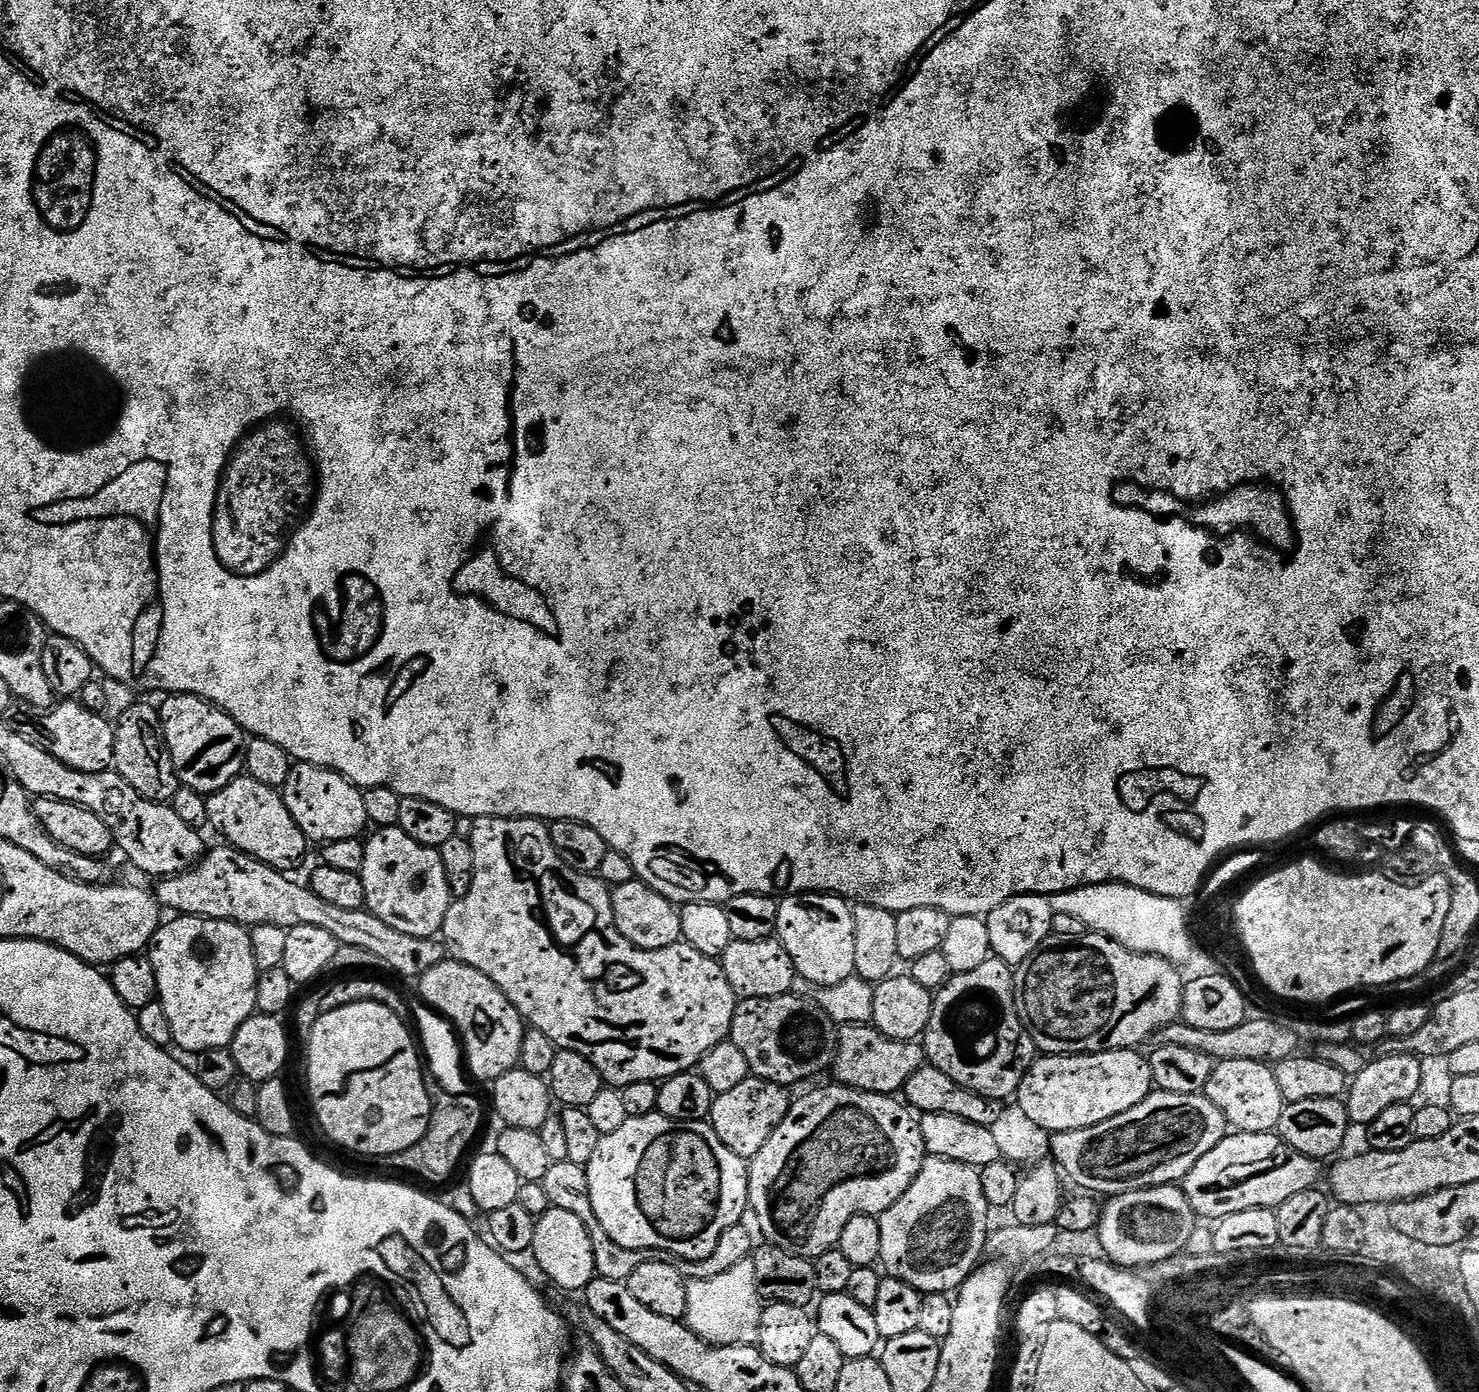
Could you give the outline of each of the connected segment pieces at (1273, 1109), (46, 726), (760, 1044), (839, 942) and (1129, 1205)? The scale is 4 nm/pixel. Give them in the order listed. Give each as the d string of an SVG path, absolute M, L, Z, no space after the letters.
M1221 1060L1213 1067L1202 1092L1210 1102L1214 1102L1214 1106L1218 1106L1218 1110L1222 1110L1229 1129L1236 1132L1275 1133L1286 1103L1282 1098L1282 1089L1278 1087L1275 1071L1262 1062Z
M68 698L63 704L64 716L48 716L52 714L37 714L32 705L16 702L7 714L6 722L22 734L22 738L34 742L34 746L42 746L42 750L54 754L54 758L66 762L71 768L83 772L109 771L113 767L116 741L113 721L107 715L90 711L79 699Z
M796 995L750 998L737 1003L730 1043L742 1050L755 1079L793 1086L833 1067L838 1047L837 1024L821 1008Z
M827 892L788 894L778 903L778 922L775 939L786 946L796 967L797 977L808 986L825 988L838 986L856 975L854 966L853 905L843 896Z
M1163 1184L1111 1197L1100 1213L1098 1233L1105 1257L1122 1269L1139 1270L1183 1253L1192 1240L1198 1217L1183 1187Z

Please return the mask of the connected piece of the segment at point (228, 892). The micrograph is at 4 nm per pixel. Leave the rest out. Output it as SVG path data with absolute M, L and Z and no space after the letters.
M223 846L205 851L200 860L177 876L165 876L154 888L154 895L165 909L173 908L173 913L185 916L205 916L211 920L232 920L236 924L270 924L289 929L294 926L322 926L341 946L358 946L358 950L370 950L386 969L393 968L400 976L415 981L432 970L450 953L443 939L414 938L402 934L394 926L386 926L382 918L372 912L360 909L342 909L327 904L322 896L314 894L307 883L295 884L291 875L258 862L231 846Z

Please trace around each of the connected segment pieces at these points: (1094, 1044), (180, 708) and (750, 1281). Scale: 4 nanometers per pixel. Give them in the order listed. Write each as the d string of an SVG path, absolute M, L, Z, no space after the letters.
M1089 931L1083 936L1058 936L1051 935L1044 941L1026 962L1022 962L1015 969L1016 978L1016 1009L1020 1015L1020 1021L1024 1028L1032 1035L1032 1040L1041 1053L1050 1056L1074 1056L1077 1054L1091 1054L1093 1052L1112 1052L1115 1048L1135 1049L1136 1044L1148 1040L1157 1035L1160 1029L1167 1024L1175 1024L1181 1019L1180 1007L1182 1006L1182 994L1184 993L1185 977L1180 977L1181 969L1170 960L1163 960L1160 956L1147 956L1145 952L1131 952L1126 946L1119 944L1108 936L1102 936L1098 932Z
M168 694L159 705L166 746L172 755L174 770L183 787L211 794L222 790L244 772L246 733L223 708L191 694Z
M751 1259L738 1262L738 1266L730 1266L726 1274L718 1274L714 1278L689 1279L686 1290L686 1310L688 1329L698 1334L698 1338L702 1338L707 1344L755 1345L760 1334L762 1297L756 1285Z

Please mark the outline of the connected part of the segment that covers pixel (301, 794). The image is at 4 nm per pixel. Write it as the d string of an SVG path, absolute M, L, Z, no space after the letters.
M293 763L290 778L286 778L282 795L286 802L286 810L290 810L302 834L307 836L309 841L316 843L317 840L317 845L341 841L342 838L357 838L364 827L369 827L363 791L351 784L342 774L329 768Z

